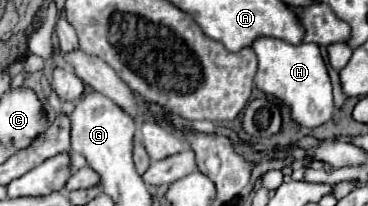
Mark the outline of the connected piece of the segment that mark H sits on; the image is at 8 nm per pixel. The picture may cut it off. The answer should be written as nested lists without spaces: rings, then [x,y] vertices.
[[[259,37],[255,39],[251,49],[257,53],[259,59],[259,69],[255,75],[257,89],[285,101],[291,107],[293,119],[303,127],[319,127],[331,119],[333,113],[331,81],[327,75],[325,61],[319,53],[319,45],[315,43],[291,45],[275,37]]]

